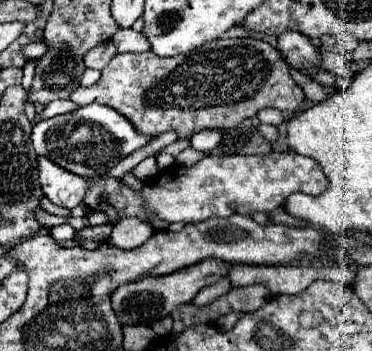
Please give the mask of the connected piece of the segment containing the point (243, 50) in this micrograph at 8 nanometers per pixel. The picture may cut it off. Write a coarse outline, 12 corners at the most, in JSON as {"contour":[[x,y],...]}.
{"contour":[[258,38],[116,54],[70,94],[144,136],[230,130],[304,102]]}

